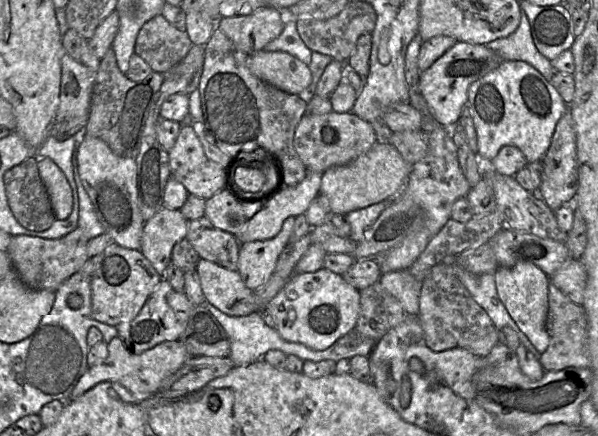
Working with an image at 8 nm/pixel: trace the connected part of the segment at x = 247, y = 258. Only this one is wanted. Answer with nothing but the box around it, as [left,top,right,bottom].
[237,218,295,290]

